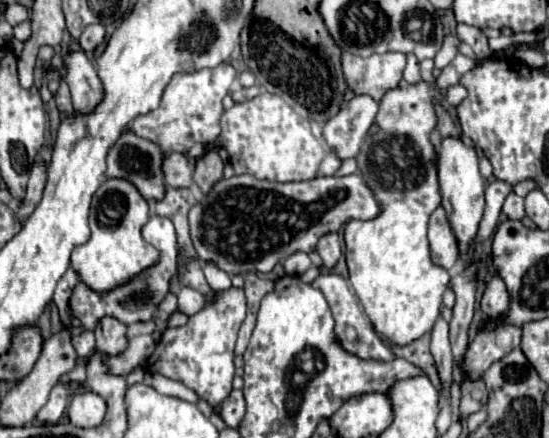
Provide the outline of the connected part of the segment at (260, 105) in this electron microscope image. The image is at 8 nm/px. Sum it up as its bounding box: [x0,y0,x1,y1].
[221,92,327,182]

